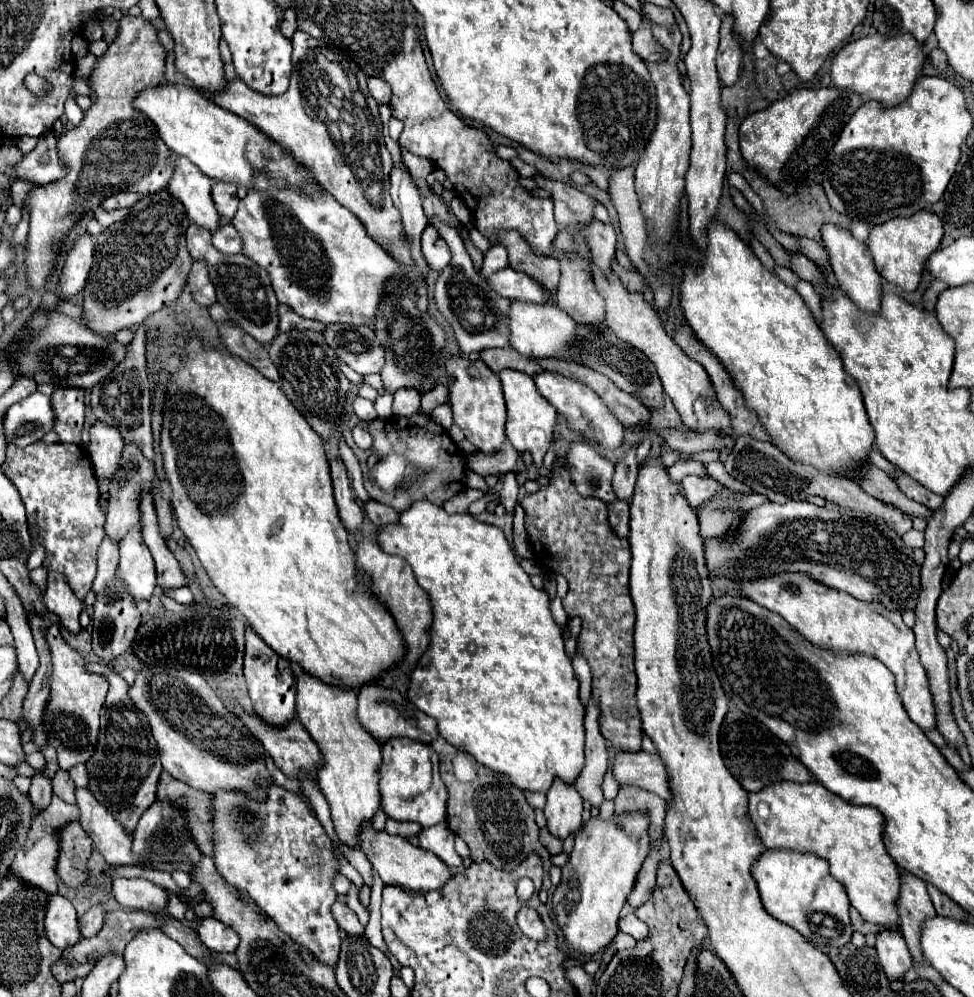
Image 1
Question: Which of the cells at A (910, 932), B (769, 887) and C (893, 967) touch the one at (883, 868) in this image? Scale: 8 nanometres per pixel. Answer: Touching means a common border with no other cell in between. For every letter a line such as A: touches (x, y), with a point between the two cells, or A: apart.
A: touches (896, 900)
B: touches (825, 861)
C: touches (888, 929)

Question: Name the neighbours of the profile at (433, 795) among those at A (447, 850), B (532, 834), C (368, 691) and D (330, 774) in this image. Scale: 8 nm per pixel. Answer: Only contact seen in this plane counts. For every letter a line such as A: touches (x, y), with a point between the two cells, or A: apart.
A: touches (435, 824)
B: touches (441, 779)
C: touches (410, 738)
D: touches (378, 778)

